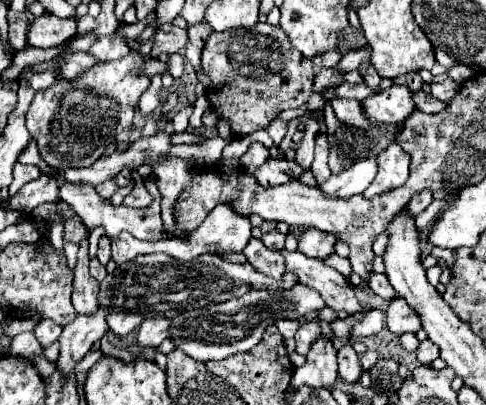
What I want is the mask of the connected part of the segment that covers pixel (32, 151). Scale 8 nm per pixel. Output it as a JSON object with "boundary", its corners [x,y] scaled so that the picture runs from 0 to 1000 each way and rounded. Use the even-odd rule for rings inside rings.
{"boundary":[[[70,343],[62,346],[53,375],[45,375],[45,395],[37,395],[37,400],[45,400],[45,405],[70,405],[70,410],[78,410],[86,420],[86,430],[111,430],[111,435],[119,435],[119,425],[111,425],[111,415],[95,410],[91,395],[78,385],[78,368]]]}

